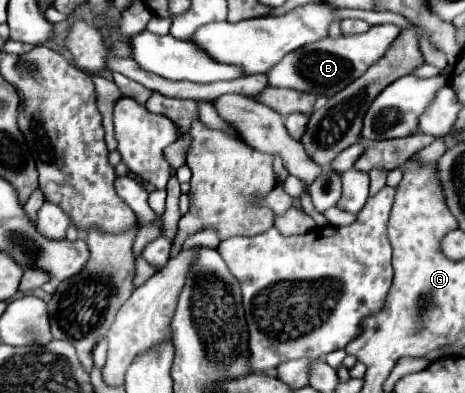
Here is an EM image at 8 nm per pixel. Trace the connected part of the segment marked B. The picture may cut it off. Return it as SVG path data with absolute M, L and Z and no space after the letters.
M380 24L372 26L364 34L354 36L338 36L338 38L324 38L320 42L314 42L310 46L304 46L296 52L290 52L286 58L282 58L280 64L276 64L270 72L270 86L282 86L282 88L296 88L314 92L318 96L334 96L342 88L346 88L350 82L360 78L382 54L386 54L390 42L398 38L398 32L402 32L394 24Z

